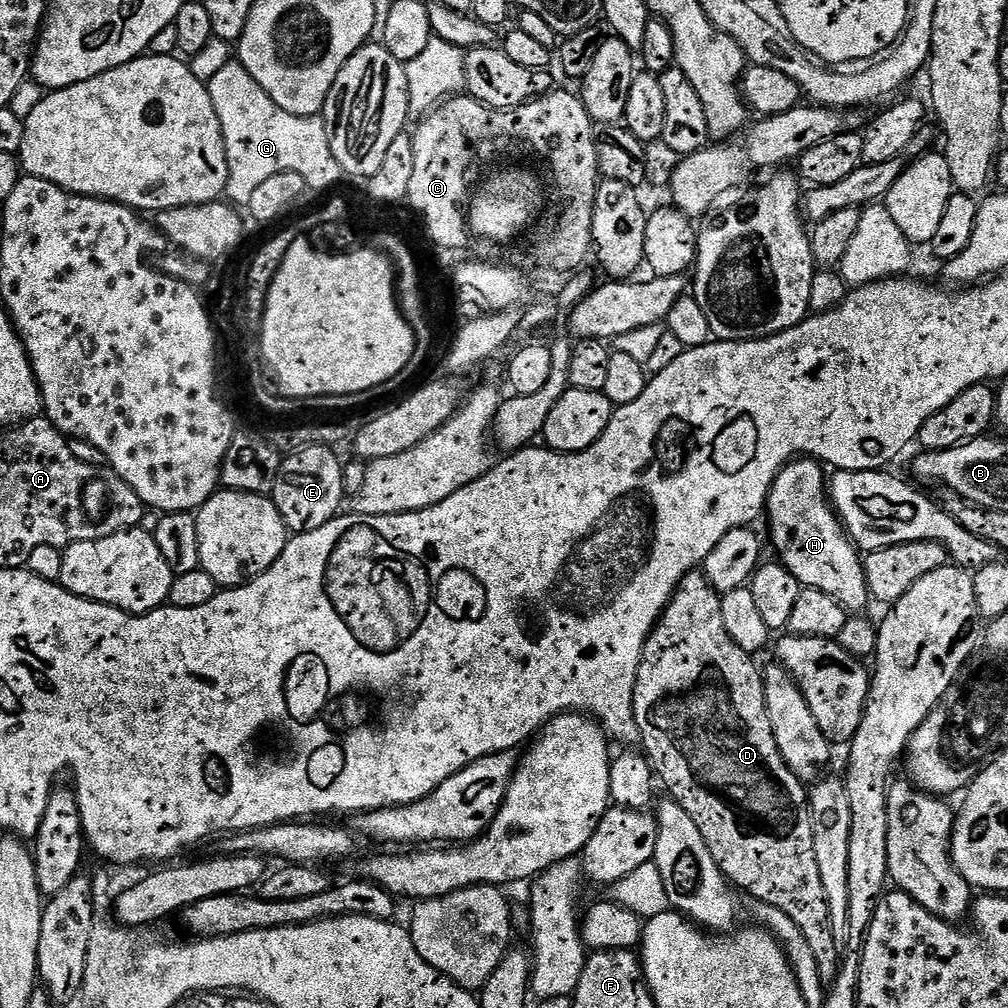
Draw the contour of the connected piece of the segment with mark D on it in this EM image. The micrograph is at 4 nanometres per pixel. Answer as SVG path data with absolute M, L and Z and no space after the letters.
M703 571L688 572L679 587L676 588L676 593L672 596L668 607L665 608L663 616L657 620L656 627L653 628L651 635L644 643L644 653L640 659L640 670L632 699L636 721L640 727L642 748L648 759L652 761L653 769L663 791L665 788L668 791L665 793L675 800L678 806L682 806L682 810L686 810L686 814L690 814L690 818L694 818L694 826L698 826L698 830L702 830L702 838L706 838L706 846L710 850L710 854L714 855L714 860L724 876L739 891L744 890L754 897L757 903L776 906L778 910L785 911L790 918L793 918L805 935L810 950L814 953L821 980L825 984L831 984L836 981L840 971L842 952L834 940L828 900L822 884L816 850L814 850L814 826L808 805L809 789L806 787L805 781L799 780L790 770L790 766L782 758L782 750L778 750L778 742L774 738L774 726L770 726L770 714L766 710L764 677L761 669L759 667L756 669L756 664L752 661L755 659L749 653L743 652L734 642L734 638L730 638L730 634L726 630L726 622L722 622L721 599L721 593L712 589L712 584L704 577Z

